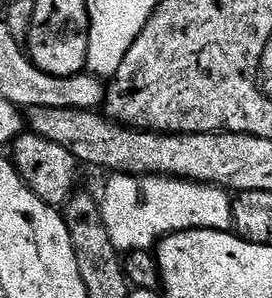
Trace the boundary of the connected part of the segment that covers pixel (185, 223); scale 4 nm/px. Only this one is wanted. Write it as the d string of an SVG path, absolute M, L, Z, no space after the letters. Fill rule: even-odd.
M114 173L105 186L105 195L99 201L103 212L103 224L107 224L107 236L119 252L149 250L156 247L159 236L172 234L174 230L229 230L233 226L233 198L230 191L207 182L197 182L188 178L162 176L160 174Z

